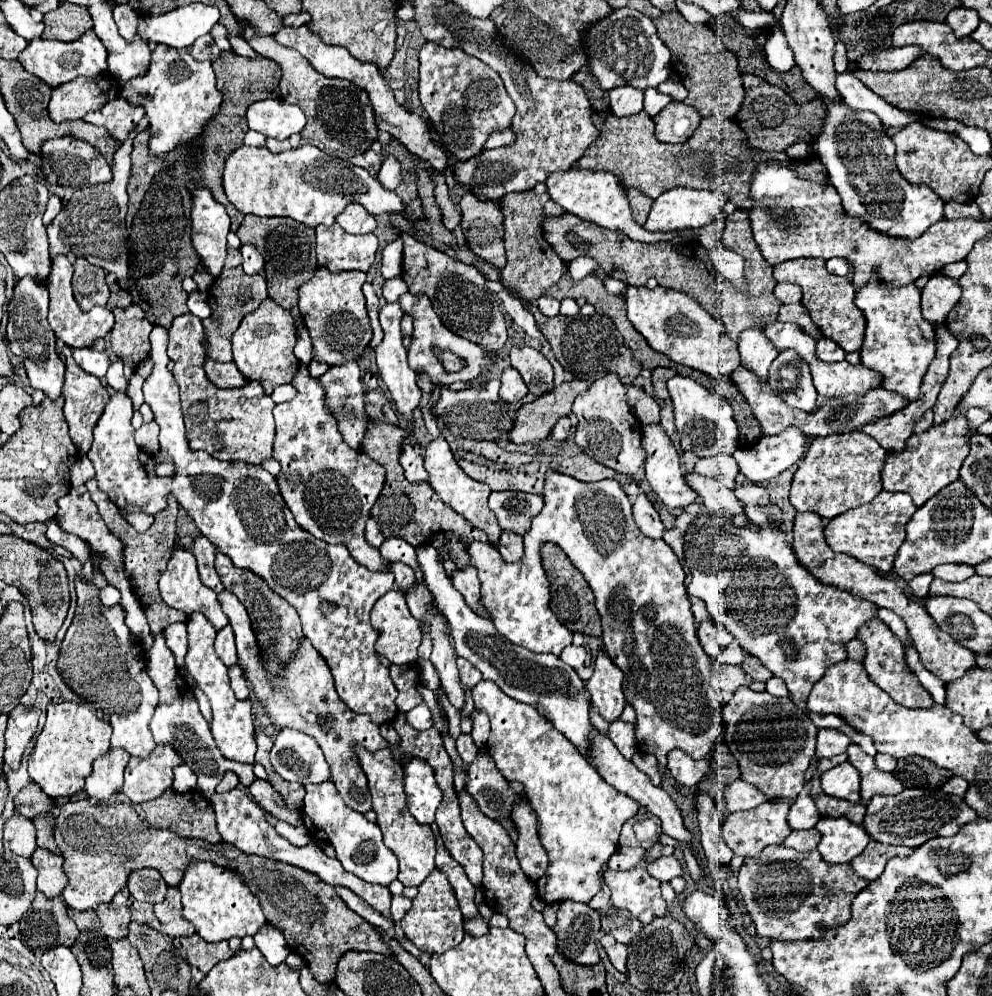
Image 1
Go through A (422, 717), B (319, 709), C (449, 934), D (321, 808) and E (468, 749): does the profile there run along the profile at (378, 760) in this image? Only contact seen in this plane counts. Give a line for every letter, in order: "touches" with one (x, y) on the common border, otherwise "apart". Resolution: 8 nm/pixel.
A: apart
B: touches (362, 768)
C: touches (427, 876)
D: touches (389, 848)
E: apart

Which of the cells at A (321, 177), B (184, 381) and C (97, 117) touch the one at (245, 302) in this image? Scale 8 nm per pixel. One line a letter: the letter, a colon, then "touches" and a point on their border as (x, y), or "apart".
A: apart
B: touches (203, 338)
C: apart

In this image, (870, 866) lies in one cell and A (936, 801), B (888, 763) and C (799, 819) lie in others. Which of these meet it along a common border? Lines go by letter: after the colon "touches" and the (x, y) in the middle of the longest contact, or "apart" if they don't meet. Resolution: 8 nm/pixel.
A: touches (893, 844)
B: apart
C: apart

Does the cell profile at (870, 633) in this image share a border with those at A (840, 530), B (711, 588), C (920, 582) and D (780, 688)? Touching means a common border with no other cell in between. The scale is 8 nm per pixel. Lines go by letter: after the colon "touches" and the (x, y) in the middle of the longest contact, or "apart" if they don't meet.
A: apart
B: touches (864, 625)
C: apart
D: apart

